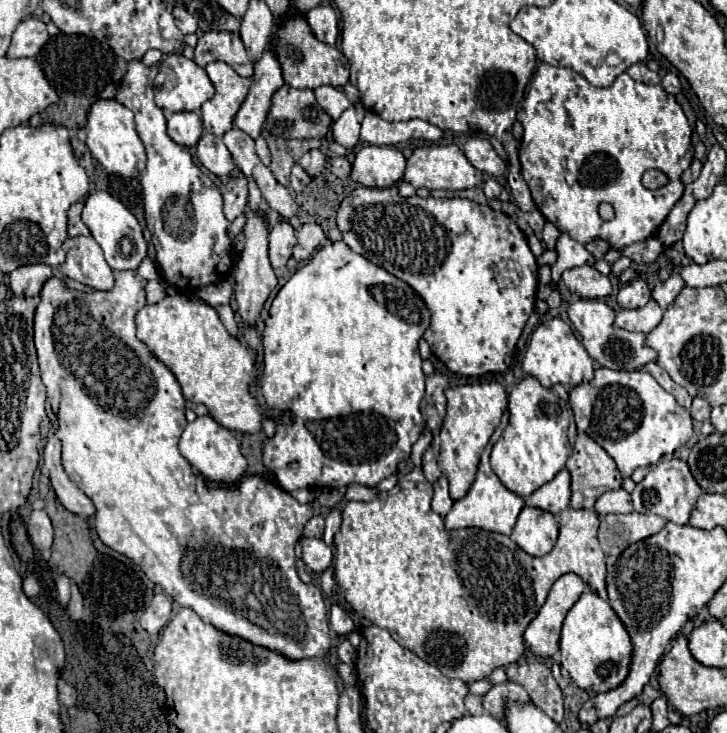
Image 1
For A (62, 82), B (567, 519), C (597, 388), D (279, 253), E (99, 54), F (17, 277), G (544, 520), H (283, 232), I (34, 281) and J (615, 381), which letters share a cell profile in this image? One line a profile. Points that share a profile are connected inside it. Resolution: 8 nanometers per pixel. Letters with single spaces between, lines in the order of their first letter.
A E
B
C J
D H
F I
G

